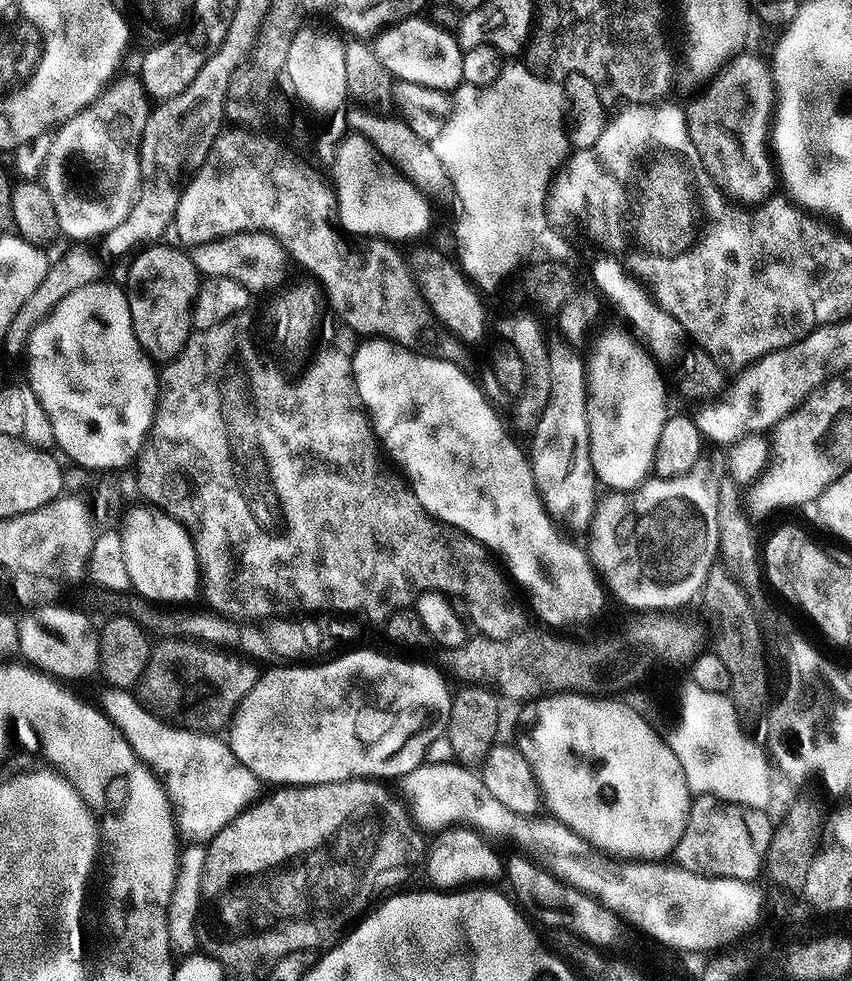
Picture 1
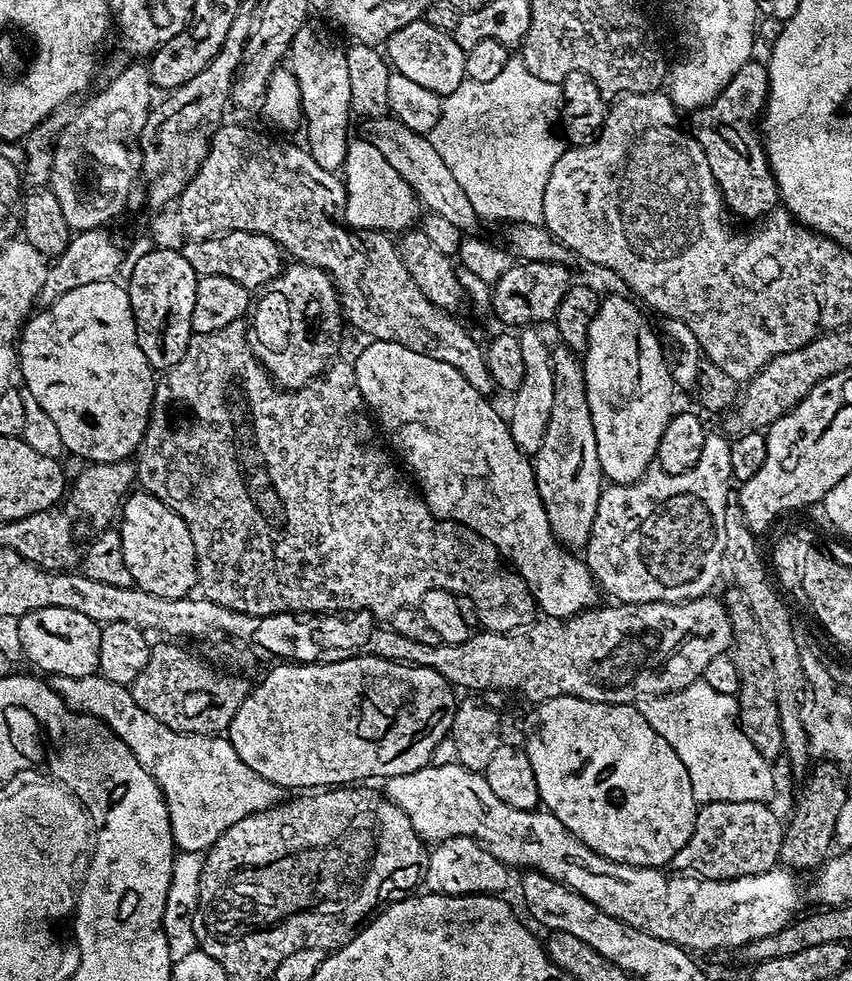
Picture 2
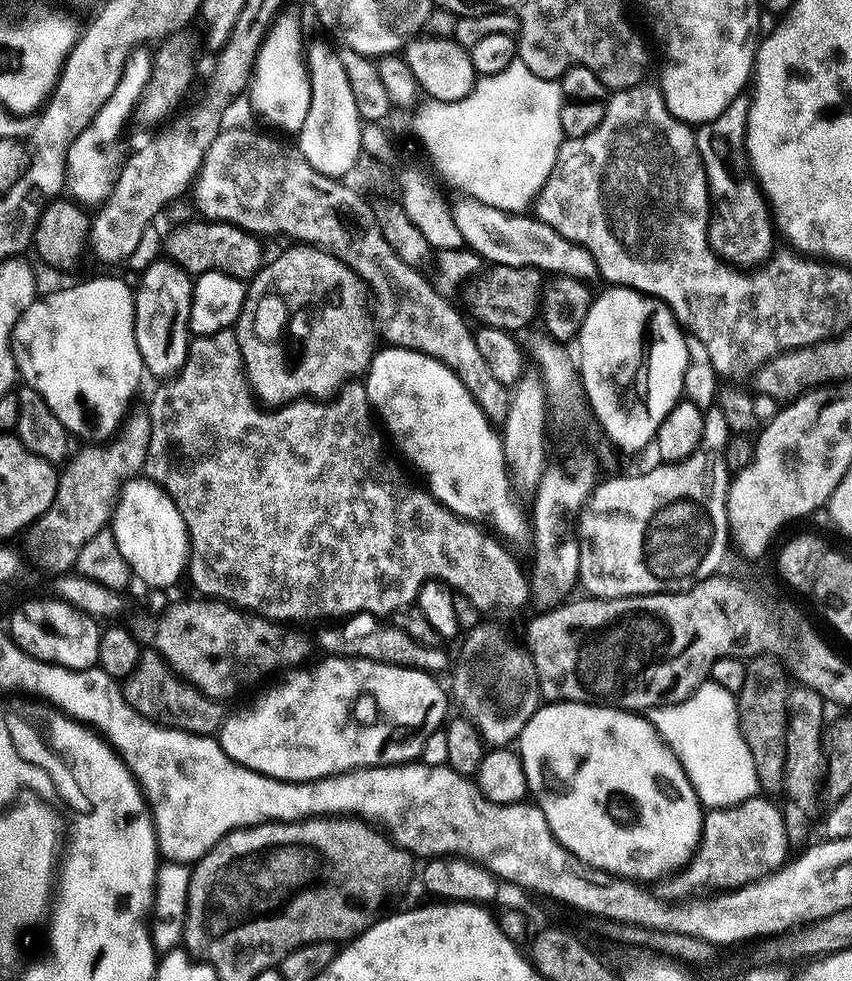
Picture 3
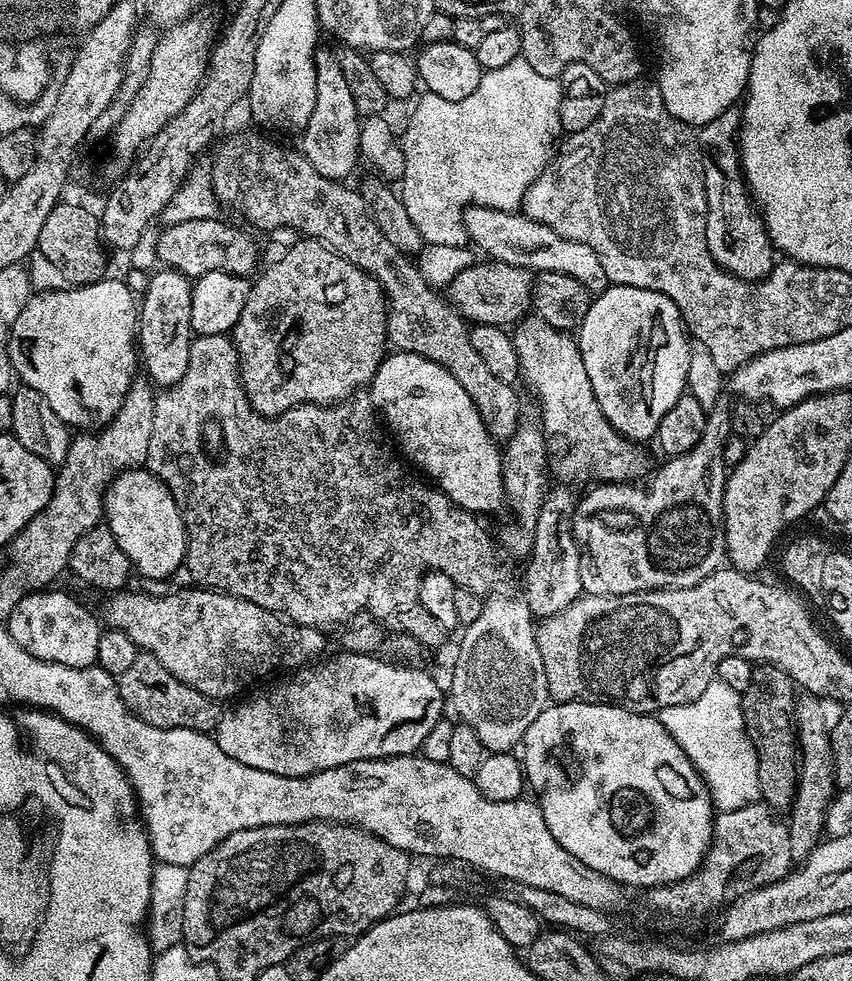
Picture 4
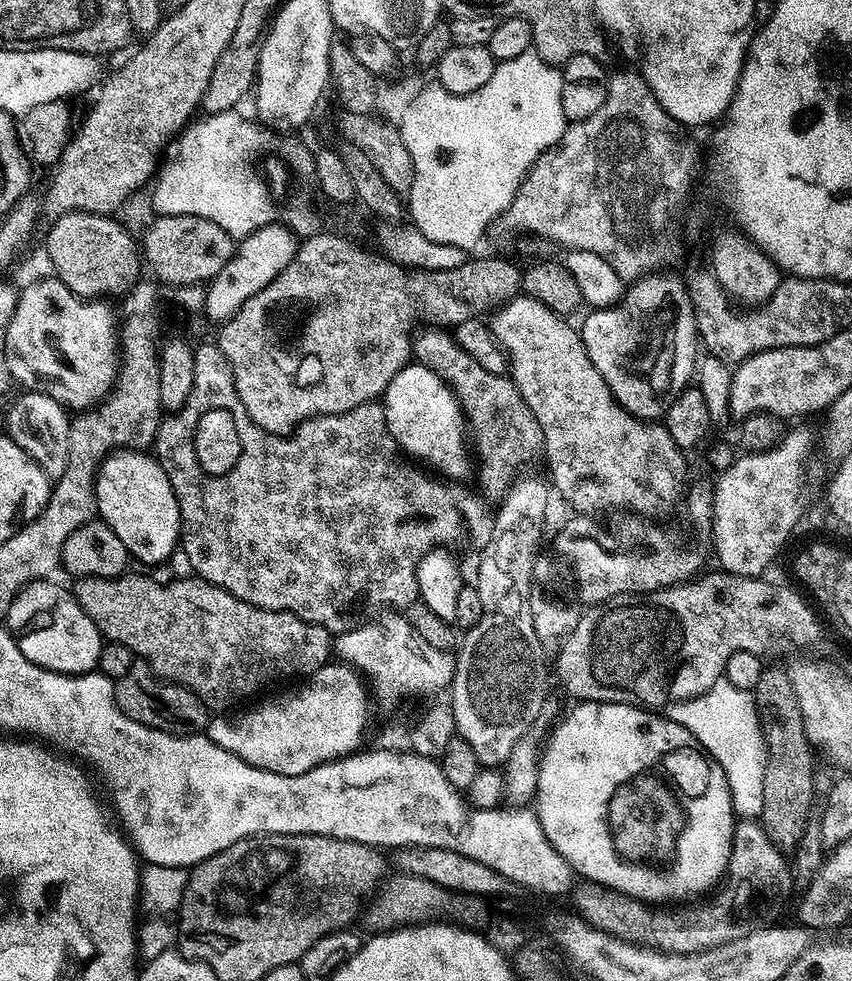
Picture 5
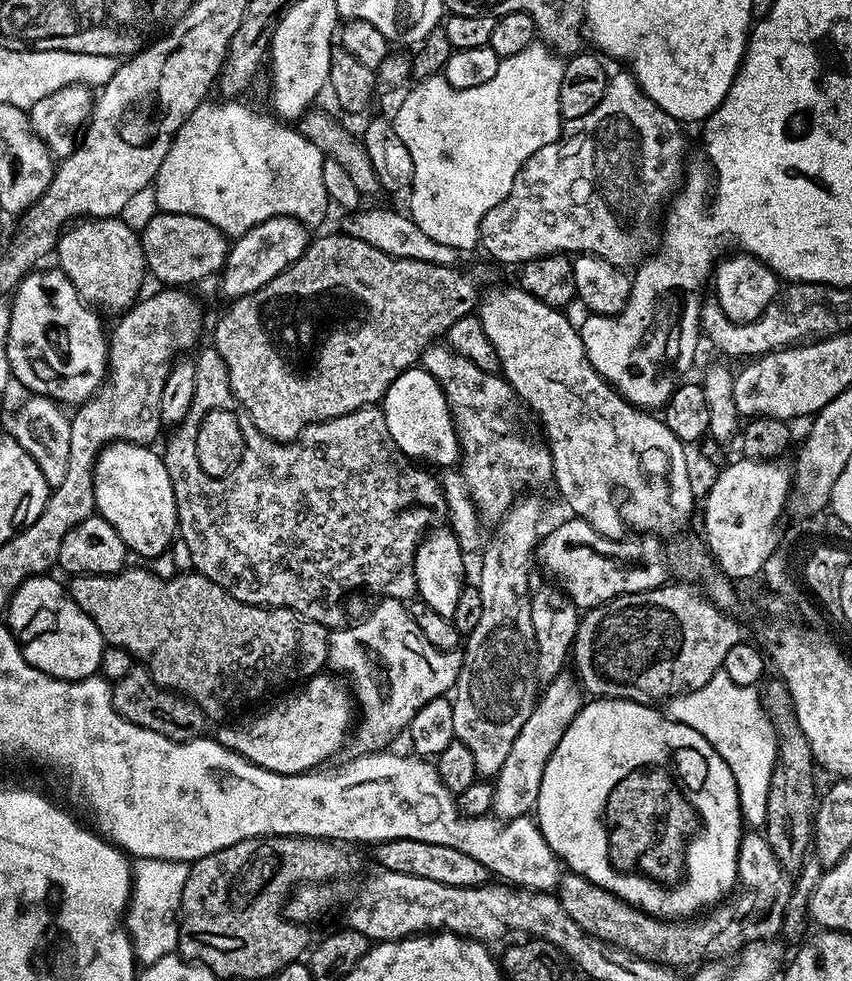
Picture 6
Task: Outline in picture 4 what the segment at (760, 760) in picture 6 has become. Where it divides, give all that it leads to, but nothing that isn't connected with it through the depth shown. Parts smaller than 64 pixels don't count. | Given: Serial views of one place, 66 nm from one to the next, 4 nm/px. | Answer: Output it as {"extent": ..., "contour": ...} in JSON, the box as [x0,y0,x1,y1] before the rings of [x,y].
{"extent":[658,686,761,812],"contour":[[[706,686],[702,690],[702,698],[694,698],[694,702],[689,704],[670,706],[658,716],[660,725],[676,737],[680,749],[688,753],[688,761],[703,777],[713,805],[725,812],[733,808],[746,807],[747,804],[755,804],[761,799],[760,790],[754,788],[754,772],[758,770],[756,751],[742,726],[743,713],[741,693],[723,686]]]}

